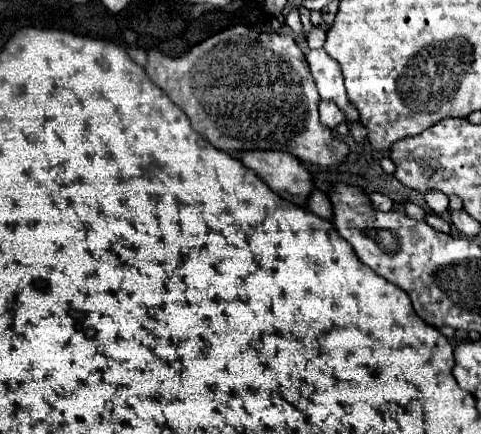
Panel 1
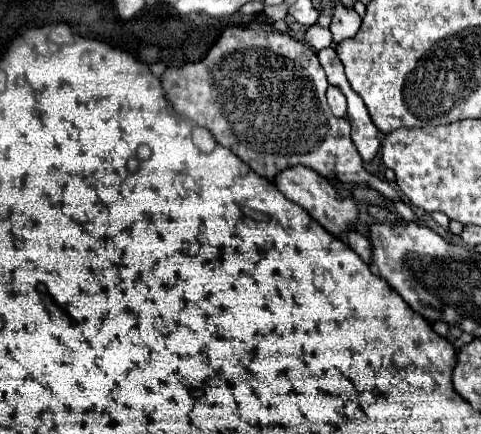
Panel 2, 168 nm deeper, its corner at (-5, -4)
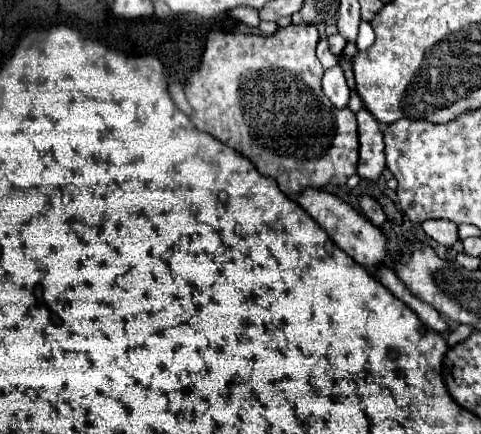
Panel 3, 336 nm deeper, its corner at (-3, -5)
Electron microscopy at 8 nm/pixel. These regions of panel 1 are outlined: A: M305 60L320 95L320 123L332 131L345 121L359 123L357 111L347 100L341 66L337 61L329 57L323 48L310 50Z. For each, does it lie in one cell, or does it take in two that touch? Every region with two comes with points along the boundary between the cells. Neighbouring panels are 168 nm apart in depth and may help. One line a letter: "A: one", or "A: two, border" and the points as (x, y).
A: two, border (320, 100), (334, 101), (345, 112), (347, 120)

